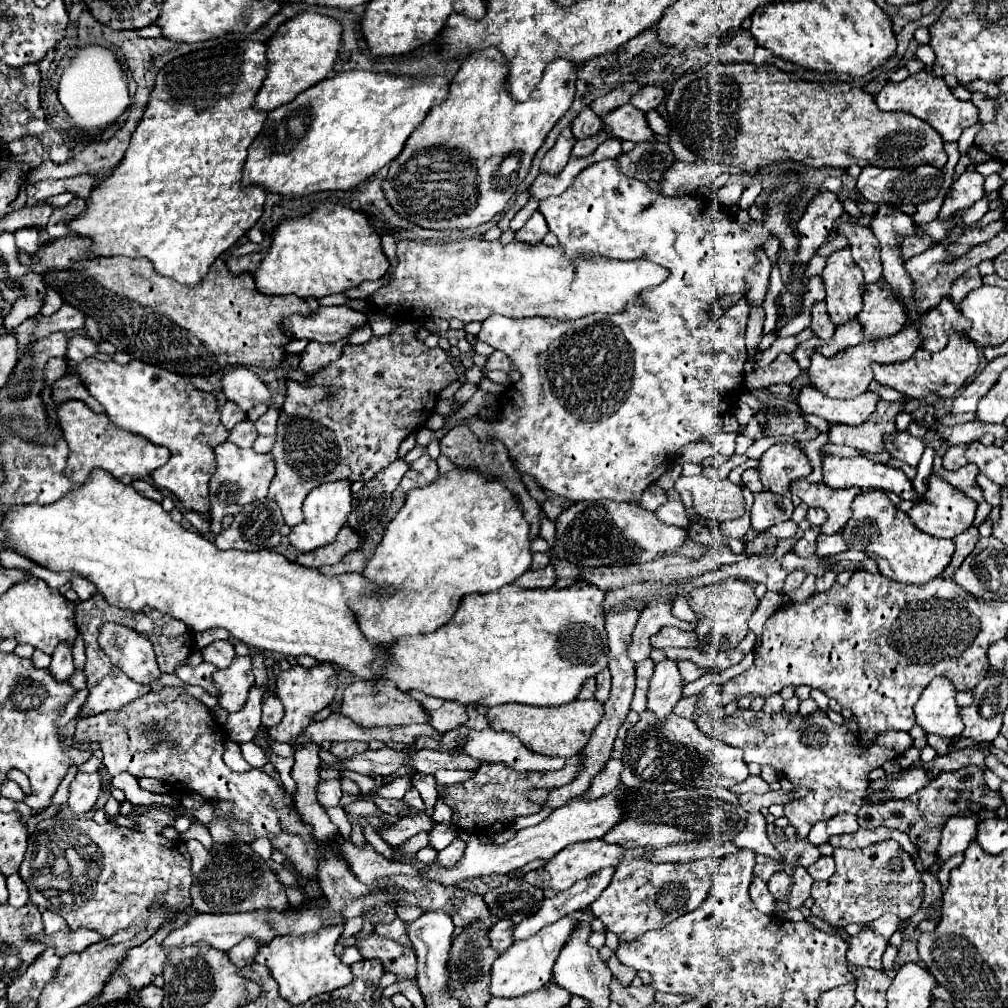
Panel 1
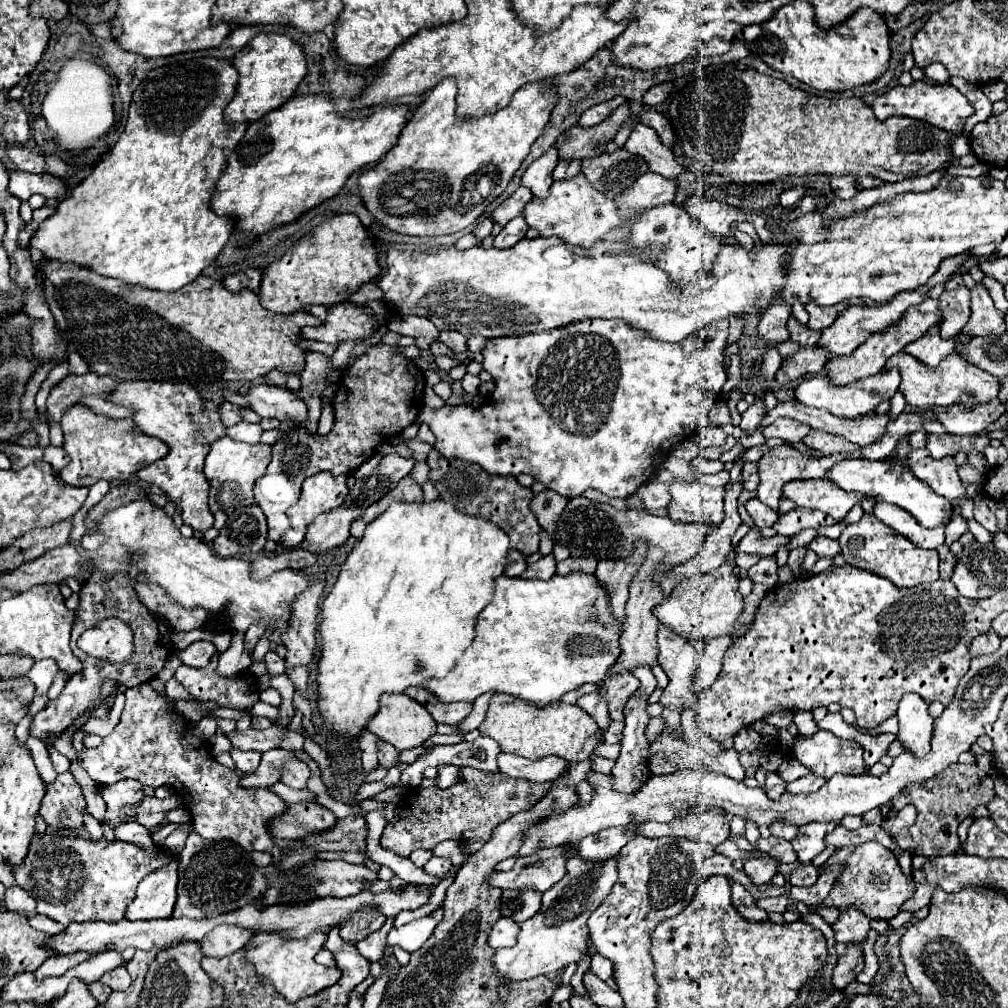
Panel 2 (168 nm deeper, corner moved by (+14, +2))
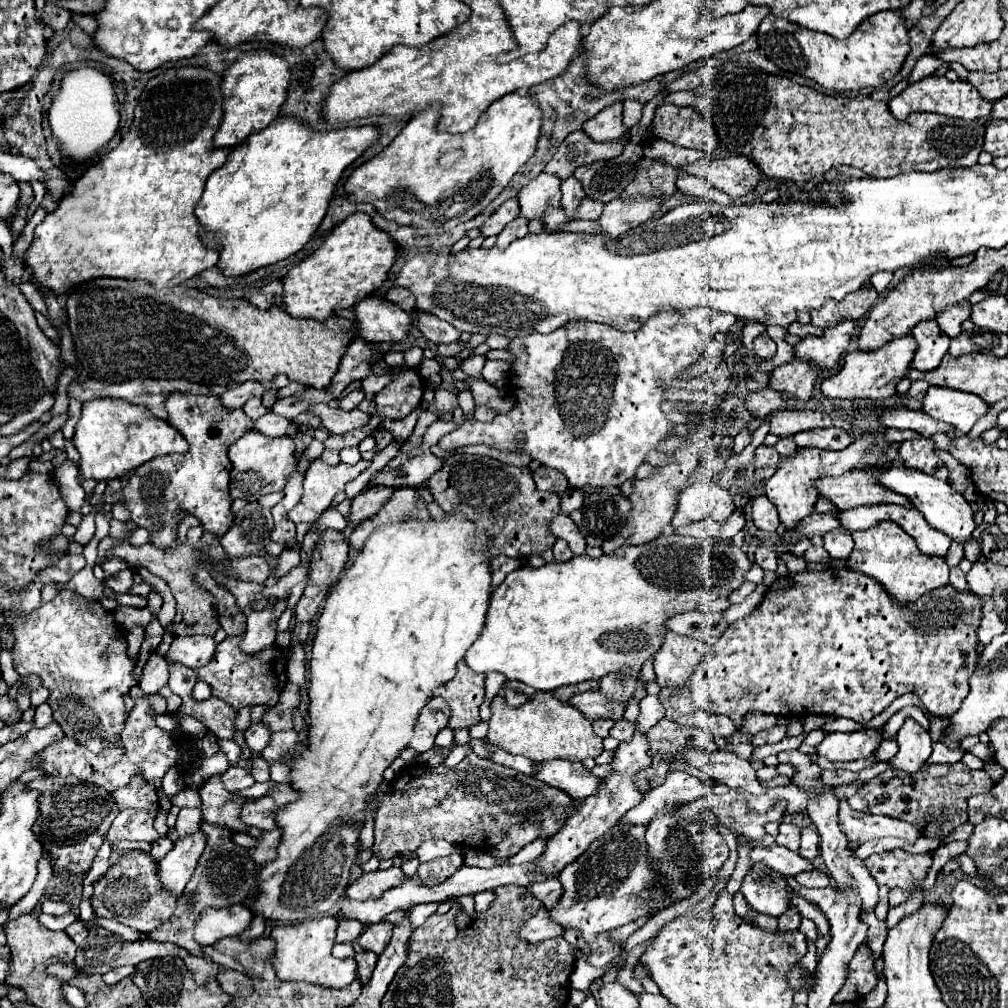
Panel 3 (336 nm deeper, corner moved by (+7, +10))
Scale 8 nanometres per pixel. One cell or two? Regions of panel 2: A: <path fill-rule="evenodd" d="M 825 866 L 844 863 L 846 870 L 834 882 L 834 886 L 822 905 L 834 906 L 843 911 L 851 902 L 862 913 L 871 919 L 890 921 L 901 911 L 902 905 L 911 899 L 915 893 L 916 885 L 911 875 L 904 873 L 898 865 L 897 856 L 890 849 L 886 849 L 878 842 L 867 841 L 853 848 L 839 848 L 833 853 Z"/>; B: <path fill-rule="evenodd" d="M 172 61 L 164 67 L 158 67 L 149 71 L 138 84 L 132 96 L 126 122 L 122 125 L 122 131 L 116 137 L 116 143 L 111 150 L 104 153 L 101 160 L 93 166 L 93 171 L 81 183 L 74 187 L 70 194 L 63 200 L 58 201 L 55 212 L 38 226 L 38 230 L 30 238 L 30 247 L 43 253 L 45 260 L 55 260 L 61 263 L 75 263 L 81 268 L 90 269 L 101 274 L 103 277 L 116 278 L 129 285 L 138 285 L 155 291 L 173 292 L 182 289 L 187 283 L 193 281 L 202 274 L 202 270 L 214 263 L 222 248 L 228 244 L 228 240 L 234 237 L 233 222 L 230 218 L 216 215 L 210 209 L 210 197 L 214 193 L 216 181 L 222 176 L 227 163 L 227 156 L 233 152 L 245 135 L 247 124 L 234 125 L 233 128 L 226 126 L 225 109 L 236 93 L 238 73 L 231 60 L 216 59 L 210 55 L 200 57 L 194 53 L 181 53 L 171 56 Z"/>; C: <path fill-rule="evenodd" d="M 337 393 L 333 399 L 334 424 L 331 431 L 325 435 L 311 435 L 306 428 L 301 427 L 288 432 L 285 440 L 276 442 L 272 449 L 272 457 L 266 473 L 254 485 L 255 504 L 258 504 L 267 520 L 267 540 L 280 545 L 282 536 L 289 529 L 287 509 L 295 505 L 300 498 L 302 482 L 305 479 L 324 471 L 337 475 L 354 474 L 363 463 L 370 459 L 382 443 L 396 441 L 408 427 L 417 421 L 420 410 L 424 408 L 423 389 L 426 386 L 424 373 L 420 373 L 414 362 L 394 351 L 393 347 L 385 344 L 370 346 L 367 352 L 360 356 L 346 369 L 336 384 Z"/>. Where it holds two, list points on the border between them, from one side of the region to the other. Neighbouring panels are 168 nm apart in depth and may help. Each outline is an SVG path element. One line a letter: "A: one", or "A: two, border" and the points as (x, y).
A: one
B: one
C: one

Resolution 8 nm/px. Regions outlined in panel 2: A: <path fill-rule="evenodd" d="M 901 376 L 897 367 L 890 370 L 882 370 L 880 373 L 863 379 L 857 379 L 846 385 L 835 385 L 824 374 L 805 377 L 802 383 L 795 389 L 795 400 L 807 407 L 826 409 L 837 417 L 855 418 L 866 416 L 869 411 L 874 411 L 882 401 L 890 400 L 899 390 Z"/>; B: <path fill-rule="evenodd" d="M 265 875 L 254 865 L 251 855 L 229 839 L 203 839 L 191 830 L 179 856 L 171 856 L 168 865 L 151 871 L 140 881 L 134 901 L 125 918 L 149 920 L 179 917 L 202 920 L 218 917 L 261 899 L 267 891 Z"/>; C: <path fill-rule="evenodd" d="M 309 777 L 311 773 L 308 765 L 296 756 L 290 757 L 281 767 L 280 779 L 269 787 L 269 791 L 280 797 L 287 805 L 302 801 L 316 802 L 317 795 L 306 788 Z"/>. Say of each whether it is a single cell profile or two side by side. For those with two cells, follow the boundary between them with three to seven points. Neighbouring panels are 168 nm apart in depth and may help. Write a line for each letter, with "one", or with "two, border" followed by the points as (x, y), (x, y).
A: one
B: two, border (179, 856), (176, 898), (171, 915)
C: two, border (278, 780), (291, 788), (305, 788)

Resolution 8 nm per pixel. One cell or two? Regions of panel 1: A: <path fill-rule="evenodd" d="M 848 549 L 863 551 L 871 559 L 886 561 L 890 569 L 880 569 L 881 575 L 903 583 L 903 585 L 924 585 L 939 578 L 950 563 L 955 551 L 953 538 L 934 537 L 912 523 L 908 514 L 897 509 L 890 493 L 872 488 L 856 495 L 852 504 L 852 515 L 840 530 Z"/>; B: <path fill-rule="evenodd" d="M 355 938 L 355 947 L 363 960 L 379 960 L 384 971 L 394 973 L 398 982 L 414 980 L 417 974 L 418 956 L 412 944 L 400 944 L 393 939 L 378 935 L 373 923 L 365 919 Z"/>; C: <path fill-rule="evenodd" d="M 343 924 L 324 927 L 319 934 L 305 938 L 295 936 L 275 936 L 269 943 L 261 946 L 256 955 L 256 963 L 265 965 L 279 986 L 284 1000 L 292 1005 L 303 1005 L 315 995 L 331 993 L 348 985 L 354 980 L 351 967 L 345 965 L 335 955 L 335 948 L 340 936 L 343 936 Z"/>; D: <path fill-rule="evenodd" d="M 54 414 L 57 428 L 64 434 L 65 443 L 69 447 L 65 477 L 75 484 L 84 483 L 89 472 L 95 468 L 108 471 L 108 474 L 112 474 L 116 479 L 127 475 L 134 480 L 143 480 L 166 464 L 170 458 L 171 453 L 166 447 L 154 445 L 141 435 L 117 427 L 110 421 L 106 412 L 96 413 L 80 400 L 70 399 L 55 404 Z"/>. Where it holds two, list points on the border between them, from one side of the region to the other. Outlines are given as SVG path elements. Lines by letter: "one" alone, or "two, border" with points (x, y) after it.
A: one
B: one
C: one
D: one

